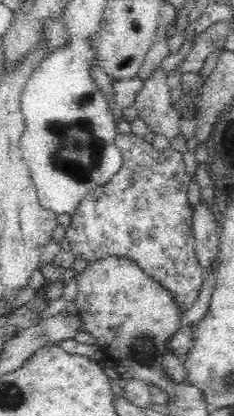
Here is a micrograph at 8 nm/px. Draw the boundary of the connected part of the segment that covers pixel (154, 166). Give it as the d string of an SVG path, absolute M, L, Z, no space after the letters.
M117 133L113 141L120 151L121 165L104 184L83 194L82 198L76 203L71 215L71 224L67 228L65 237L60 242L62 250L72 253L76 259L84 258L88 262L91 260L100 260L100 258L106 258L106 256L126 256L131 260L136 260L138 265L147 274L154 273L154 275L158 275L158 279L162 280L162 283L166 284L166 287L170 288L170 291L178 296L179 302L185 308L190 309L199 296L203 281L203 272L202 268L196 263L196 257L194 257L193 211L190 209L186 198L190 182L189 178L185 175L182 154L176 154L169 148L163 152L157 152L152 148L151 144L144 142L132 133Z

